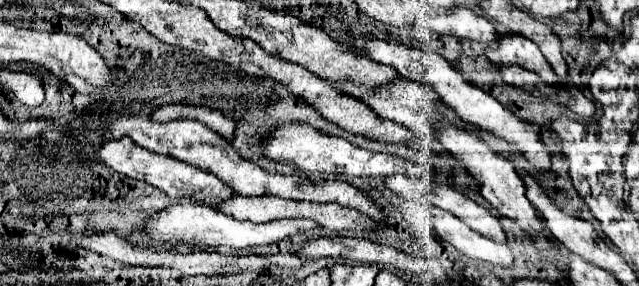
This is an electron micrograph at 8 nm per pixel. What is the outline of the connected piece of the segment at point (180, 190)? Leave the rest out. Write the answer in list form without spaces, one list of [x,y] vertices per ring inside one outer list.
[[[129,137],[107,139],[105,143],[99,145],[99,149],[93,149],[91,157],[125,177],[133,177],[133,179],[145,181],[153,187],[159,187],[161,191],[165,191],[171,197],[173,203],[181,203],[181,197],[195,197],[199,201],[223,201],[233,195],[233,191],[227,185],[223,185],[215,175],[211,175],[207,171],[199,171],[199,169],[185,165],[173,157],[147,151],[147,149],[139,147],[137,143],[133,143]]]

